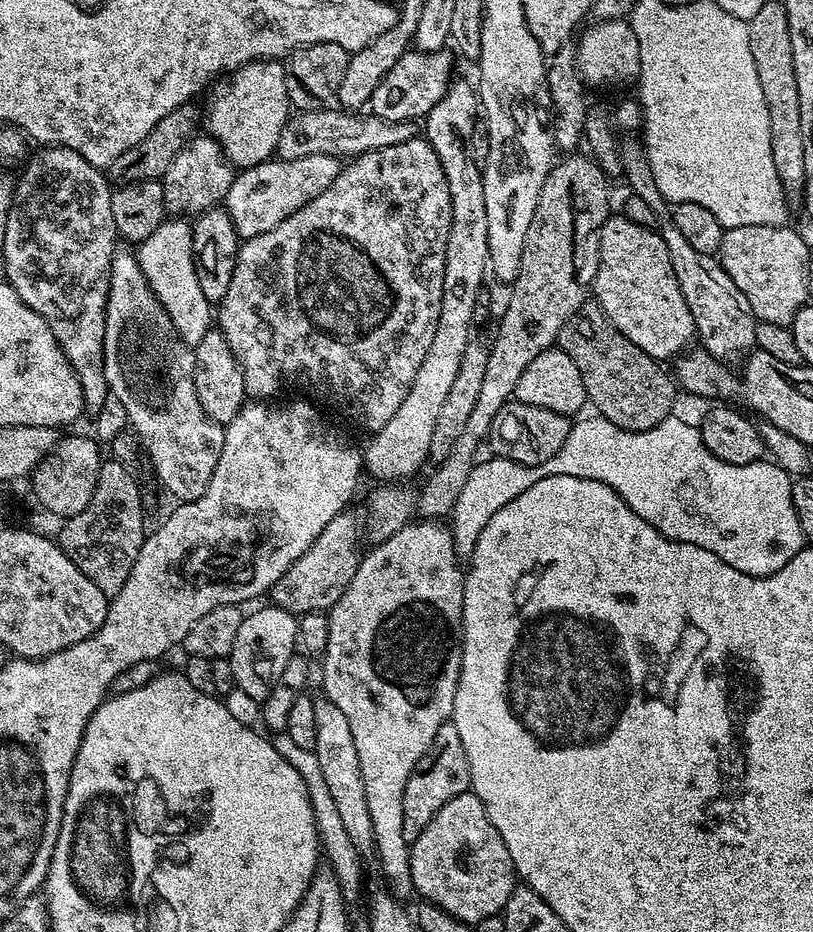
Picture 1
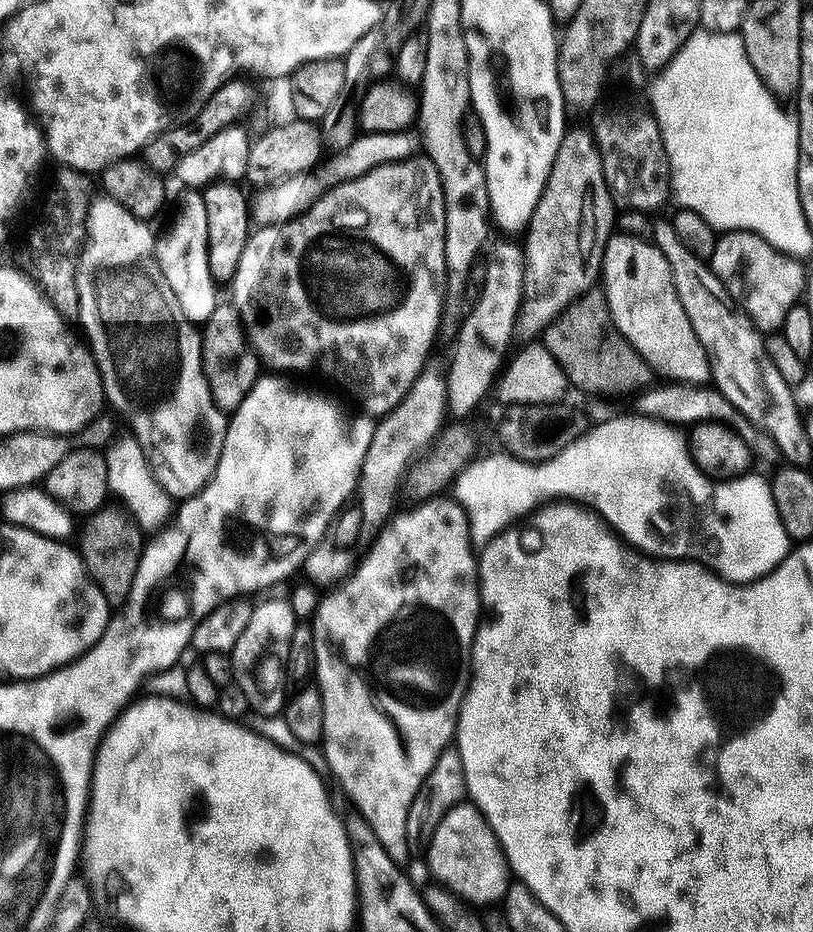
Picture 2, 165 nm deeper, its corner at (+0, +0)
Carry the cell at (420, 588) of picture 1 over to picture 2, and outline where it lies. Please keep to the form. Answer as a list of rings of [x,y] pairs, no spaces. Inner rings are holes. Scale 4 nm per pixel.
[[[441,494],[430,500],[421,500],[411,505],[409,512],[397,511],[388,523],[376,533],[367,545],[368,553],[359,557],[358,563],[339,584],[329,587],[328,592],[319,597],[316,612],[310,617],[312,637],[314,638],[314,680],[322,694],[322,710],[324,711],[324,751],[327,771],[337,772],[336,780],[342,791],[348,795],[355,811],[374,830],[374,838],[382,842],[382,850],[390,854],[397,864],[407,865],[410,860],[408,839],[406,838],[406,814],[410,810],[410,802],[418,794],[426,774],[434,770],[434,762],[453,743],[456,734],[456,719],[460,716],[460,707],[468,689],[468,677],[472,667],[472,643],[476,637],[476,629],[482,623],[482,605],[480,603],[480,578],[478,575],[478,556],[474,551],[468,515],[464,507],[454,498]]]

